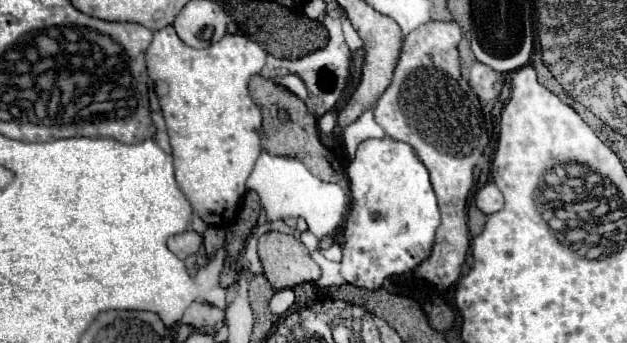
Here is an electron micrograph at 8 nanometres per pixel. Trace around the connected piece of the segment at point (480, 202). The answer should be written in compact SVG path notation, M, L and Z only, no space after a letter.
M487 182L475 196L475 204L483 214L493 214L499 212L503 208L503 194L499 192L499 188L493 182Z

